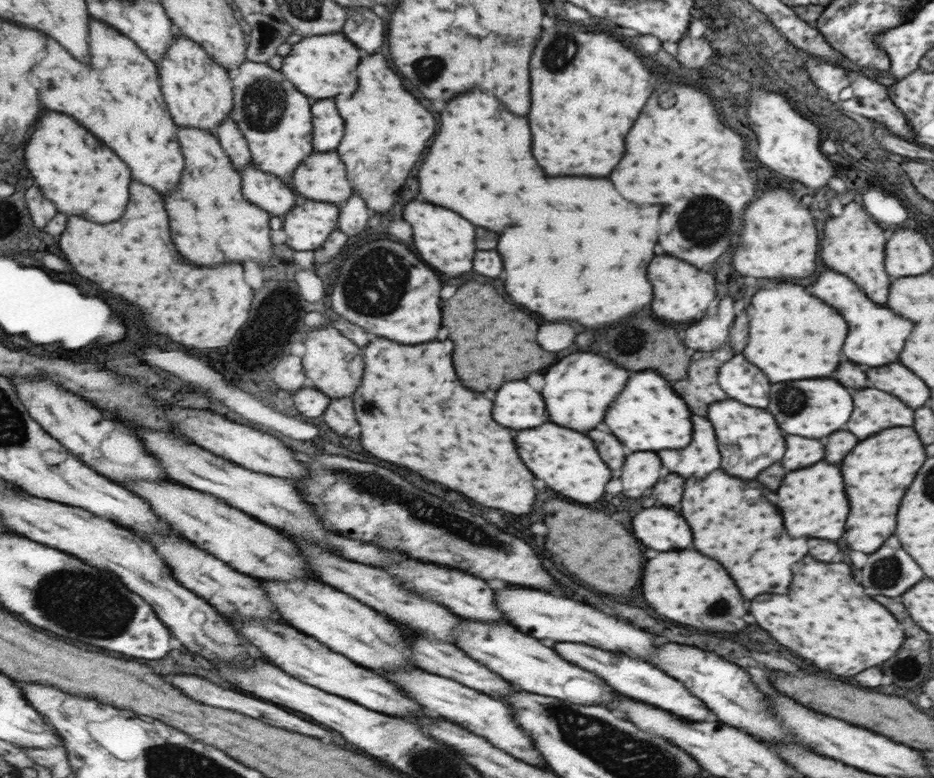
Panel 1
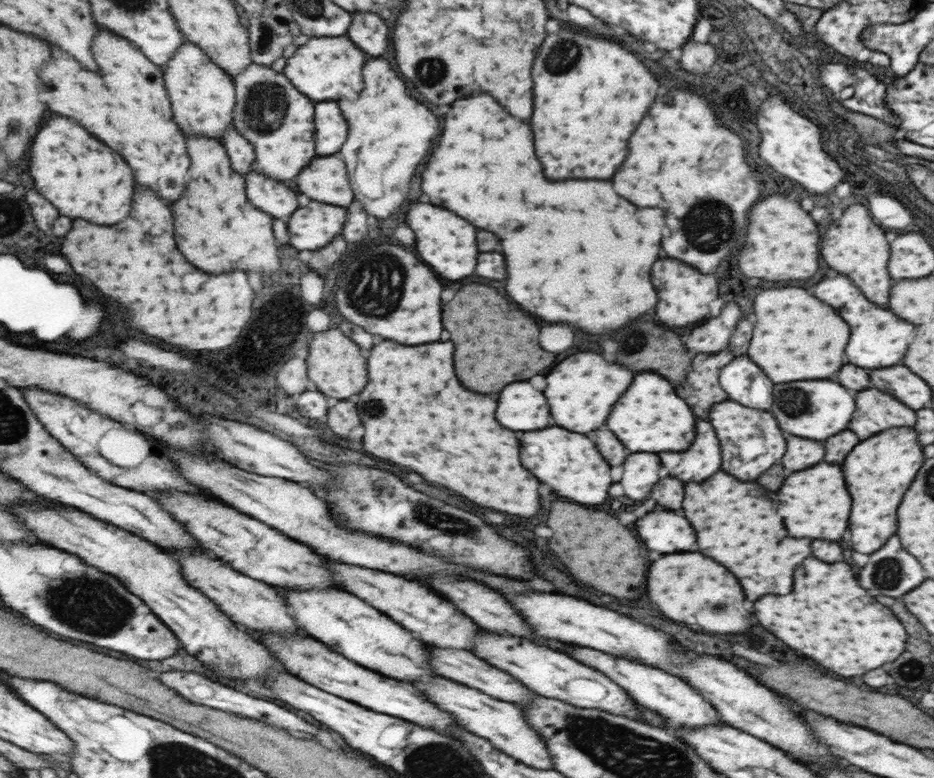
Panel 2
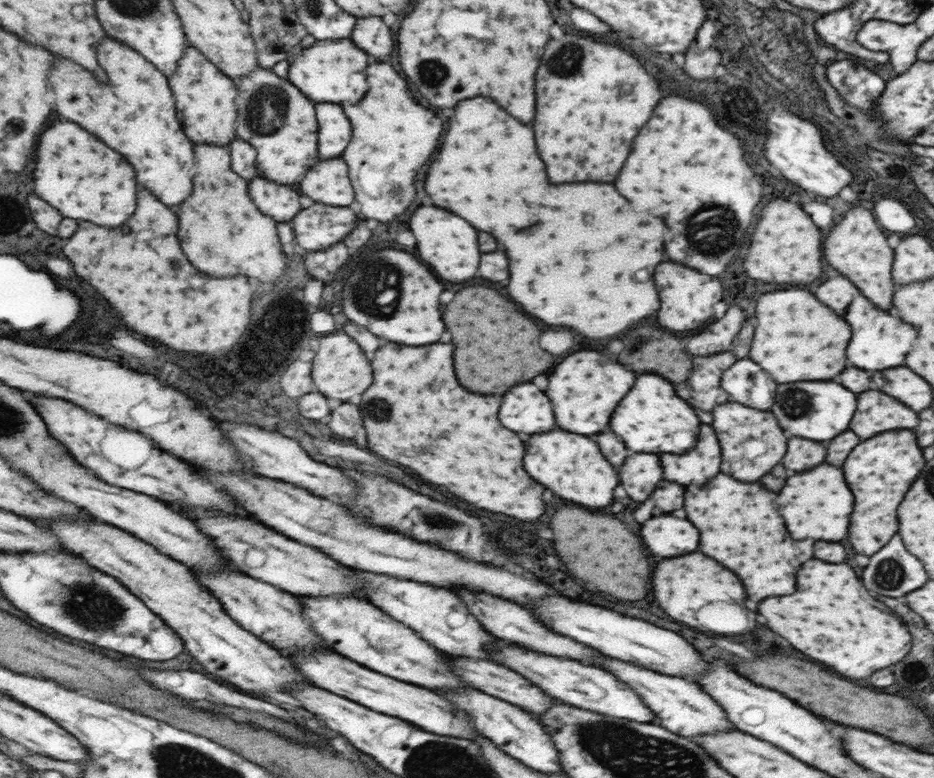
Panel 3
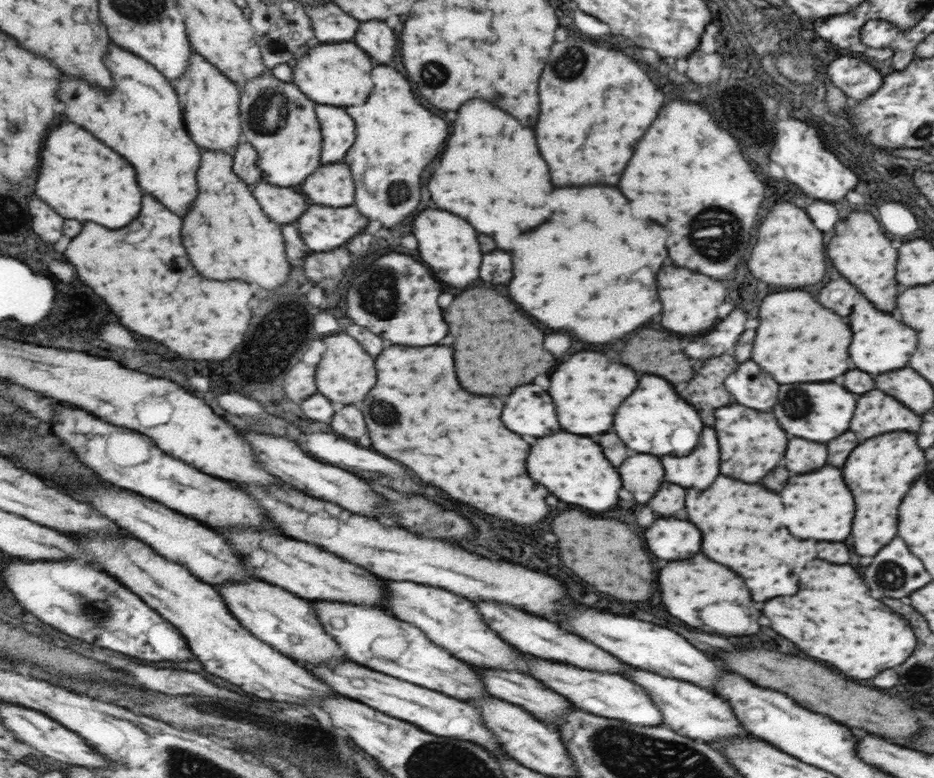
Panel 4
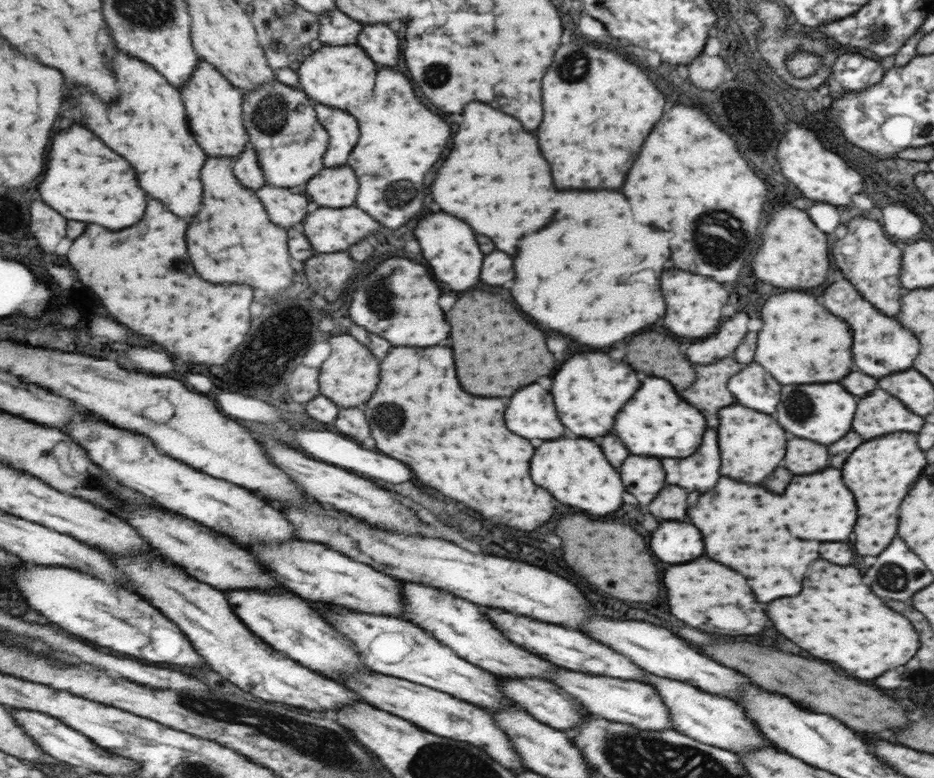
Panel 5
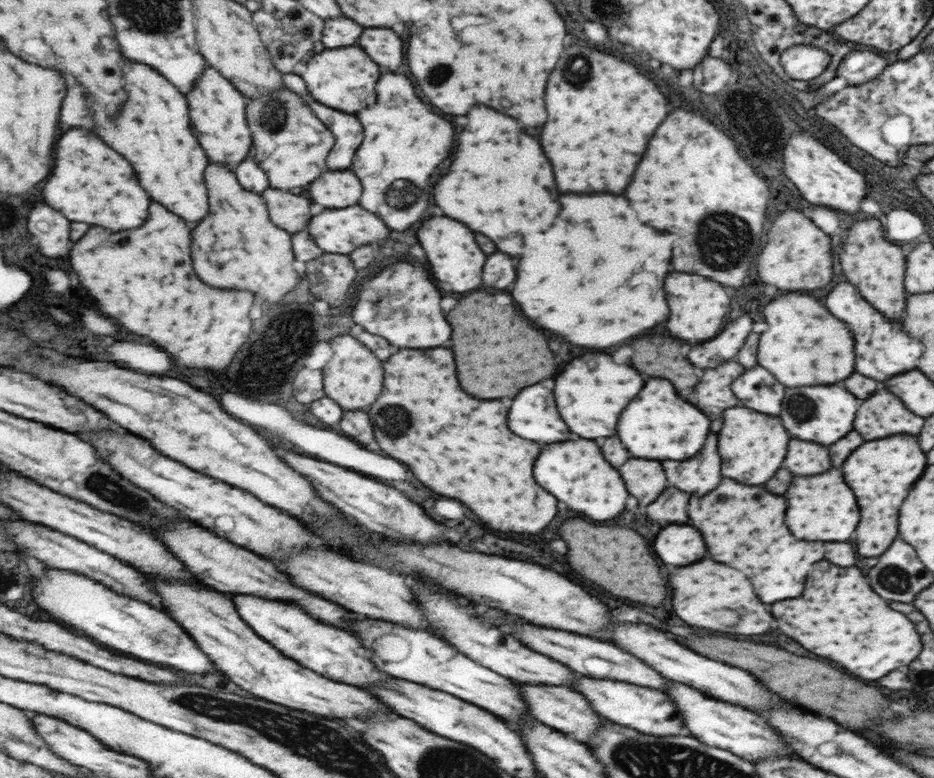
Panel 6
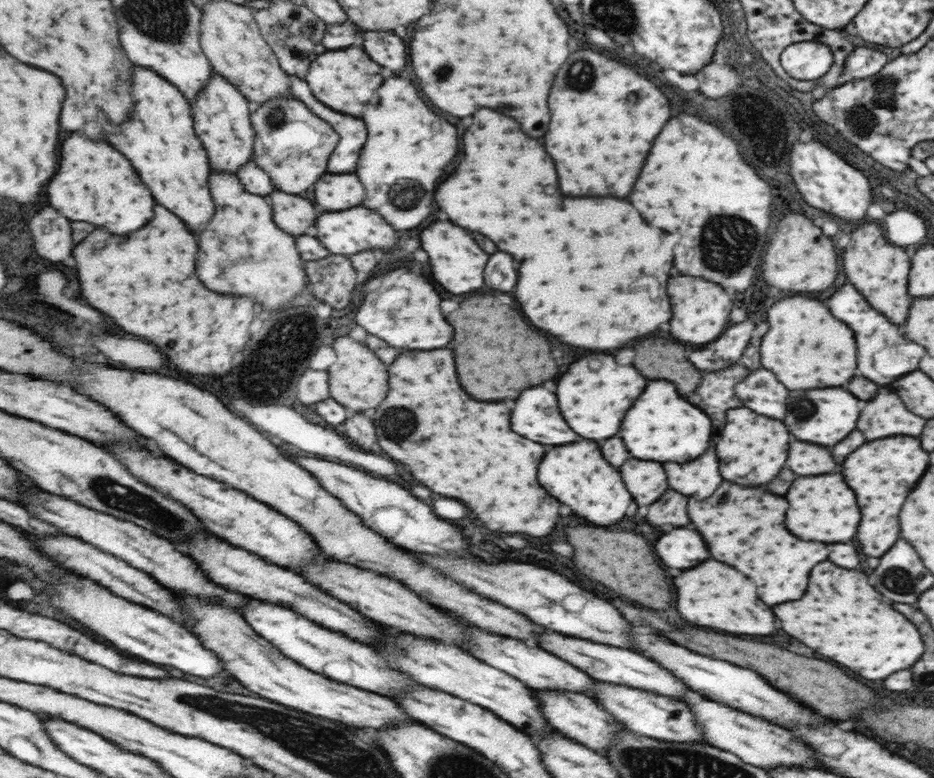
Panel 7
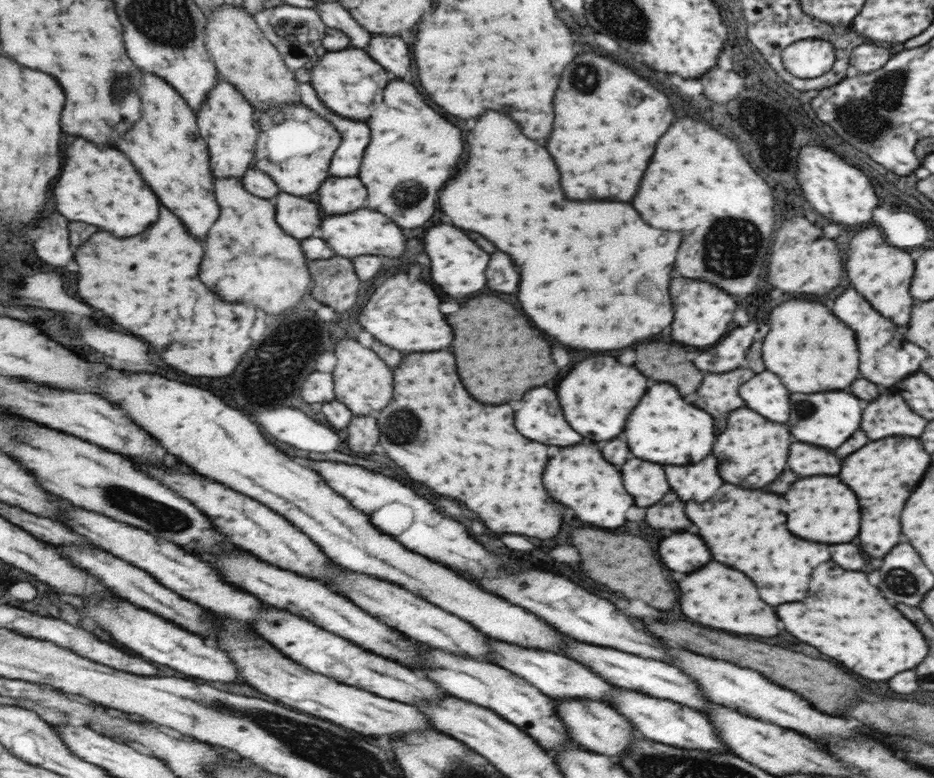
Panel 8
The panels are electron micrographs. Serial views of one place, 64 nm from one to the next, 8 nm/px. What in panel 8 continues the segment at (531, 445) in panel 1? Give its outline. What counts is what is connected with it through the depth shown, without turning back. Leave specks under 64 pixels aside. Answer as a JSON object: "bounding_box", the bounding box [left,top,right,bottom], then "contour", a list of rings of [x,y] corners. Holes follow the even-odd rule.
{"bounding_box":[543,444,633,528],"contour":[[[579,444],[579,448],[559,448],[543,472],[543,484],[551,488],[551,496],[559,504],[571,508],[581,522],[599,528],[617,528],[625,522],[625,512],[633,504],[631,496],[623,490],[619,472],[607,464],[595,444]]]}

